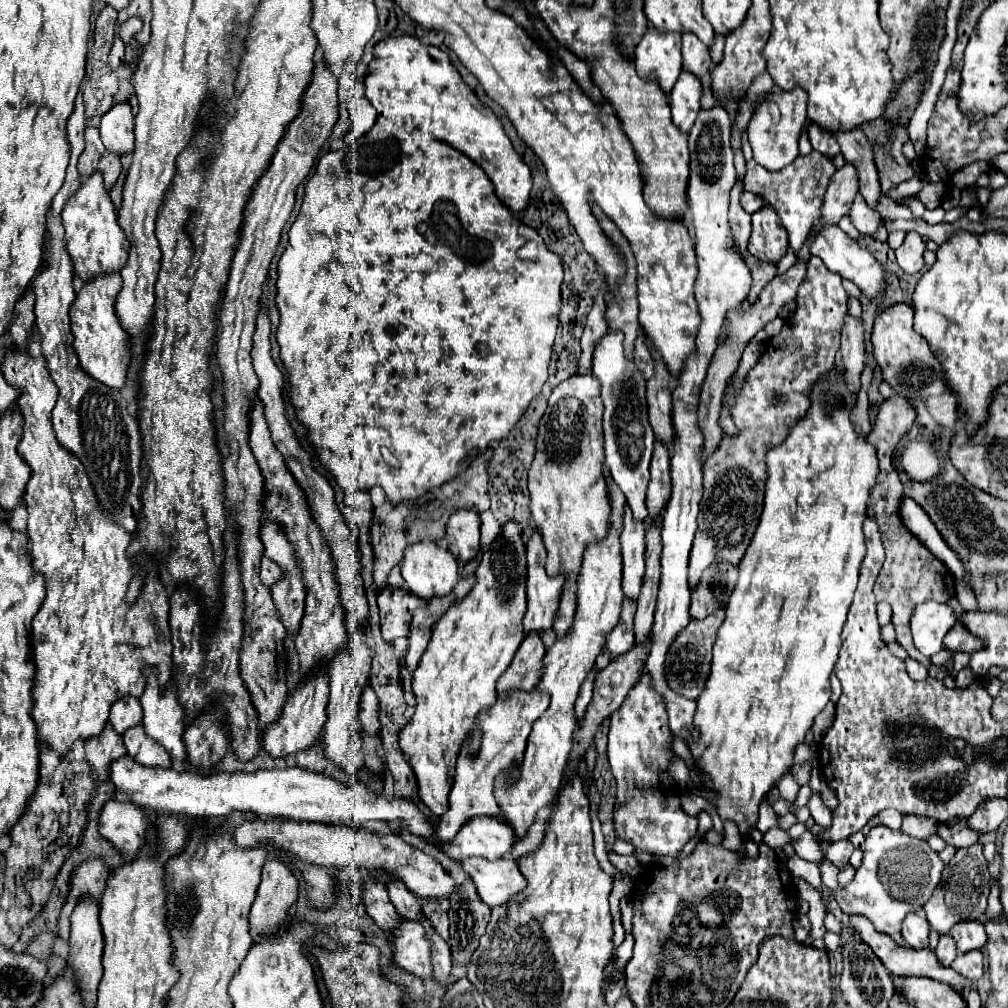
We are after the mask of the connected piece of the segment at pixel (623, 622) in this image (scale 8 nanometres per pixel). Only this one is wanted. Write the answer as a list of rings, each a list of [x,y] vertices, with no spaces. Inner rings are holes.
[[[624,600],[620,622],[614,626],[614,630],[606,638],[606,650],[610,652],[610,658],[620,658],[634,646],[634,632],[632,632],[632,620],[636,612],[636,602]]]

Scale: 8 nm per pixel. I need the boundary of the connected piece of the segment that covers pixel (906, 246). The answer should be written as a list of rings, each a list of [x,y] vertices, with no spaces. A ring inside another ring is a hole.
[[[908,232],[904,244],[896,250],[896,262],[898,262],[898,266],[906,274],[920,272],[924,268],[924,258],[922,258],[924,250],[926,250],[926,246],[924,246],[922,236],[916,234],[916,232]]]

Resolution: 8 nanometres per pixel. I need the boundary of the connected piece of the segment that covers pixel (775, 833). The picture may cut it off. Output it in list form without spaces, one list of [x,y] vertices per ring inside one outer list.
[[[770,828],[768,832],[766,832],[766,844],[770,846],[770,848],[780,848],[780,846],[784,846],[784,844],[788,844],[788,836],[782,832],[782,830],[778,830],[778,828]]]

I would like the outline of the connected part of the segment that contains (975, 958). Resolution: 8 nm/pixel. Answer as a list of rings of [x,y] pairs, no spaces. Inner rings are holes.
[[[972,950],[966,954],[958,954],[958,958],[950,964],[966,980],[978,980],[984,974],[984,956],[980,950]]]

